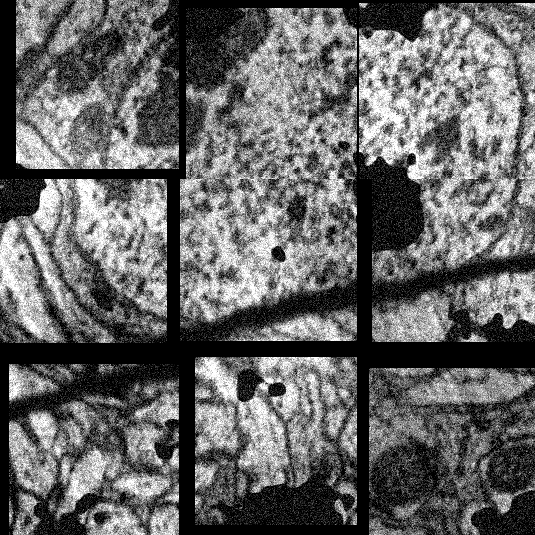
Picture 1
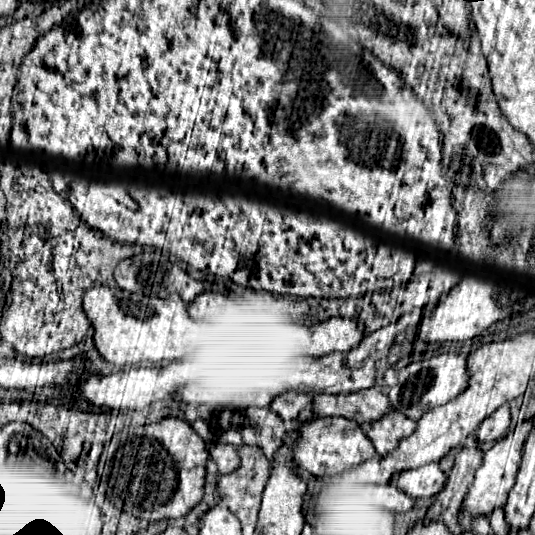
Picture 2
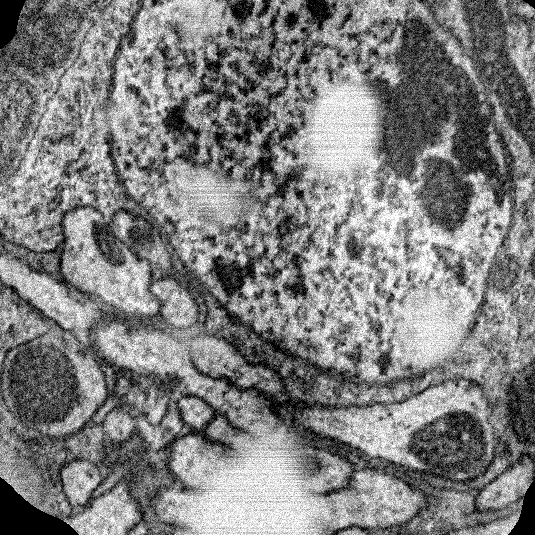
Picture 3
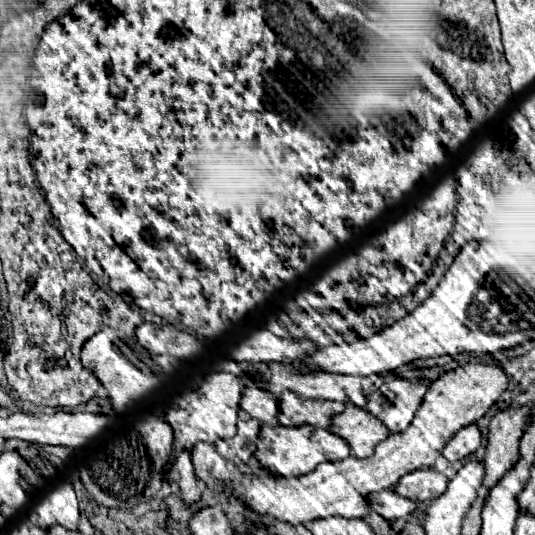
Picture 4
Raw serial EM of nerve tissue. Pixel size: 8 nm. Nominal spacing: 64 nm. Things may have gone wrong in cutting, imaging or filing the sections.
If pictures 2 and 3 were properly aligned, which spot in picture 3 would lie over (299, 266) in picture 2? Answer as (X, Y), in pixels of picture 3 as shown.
(273, 303)

